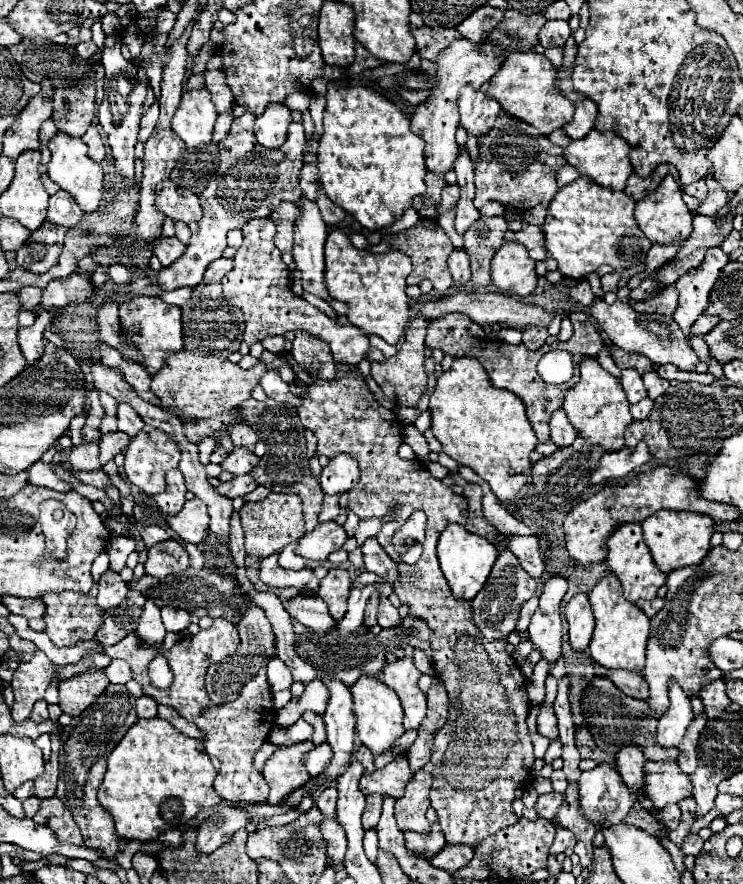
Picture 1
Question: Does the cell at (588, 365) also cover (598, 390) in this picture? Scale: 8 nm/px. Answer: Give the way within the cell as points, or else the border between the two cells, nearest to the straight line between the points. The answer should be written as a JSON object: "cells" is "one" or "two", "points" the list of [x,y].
{"cells":"one","points":[[595,378]]}

